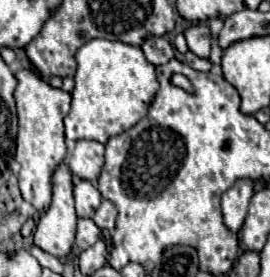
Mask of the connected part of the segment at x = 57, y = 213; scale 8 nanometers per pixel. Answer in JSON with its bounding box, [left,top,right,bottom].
[35,163,75,257]

